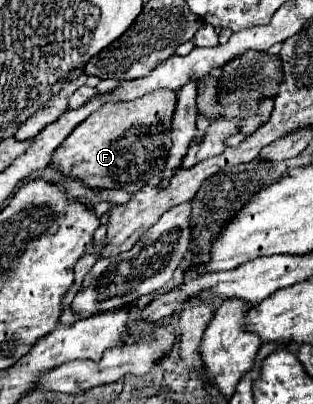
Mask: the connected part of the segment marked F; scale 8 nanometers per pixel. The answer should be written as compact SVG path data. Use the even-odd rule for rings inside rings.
M156 90L134 102L106 102L56 148L52 166L88 188L118 188L134 194L164 170L172 142L170 122L174 108L176 92L172 90Z

